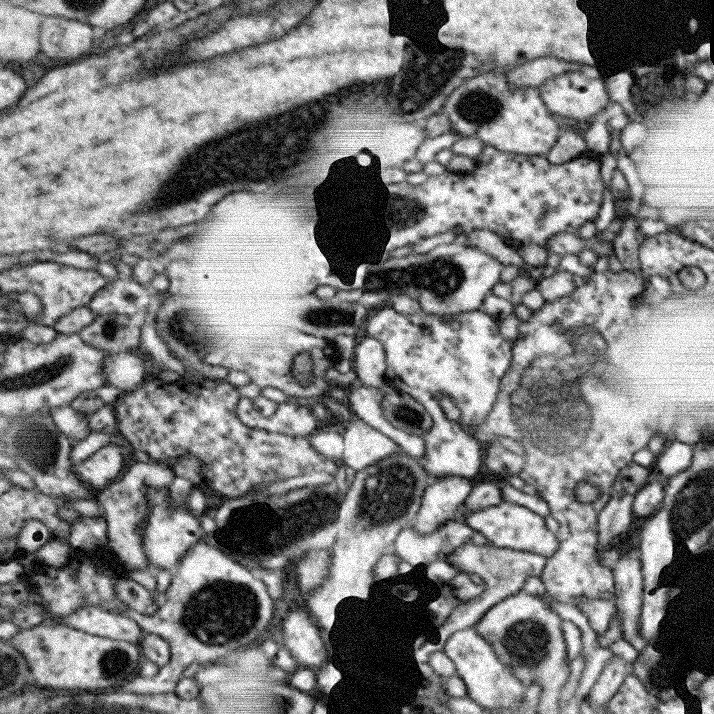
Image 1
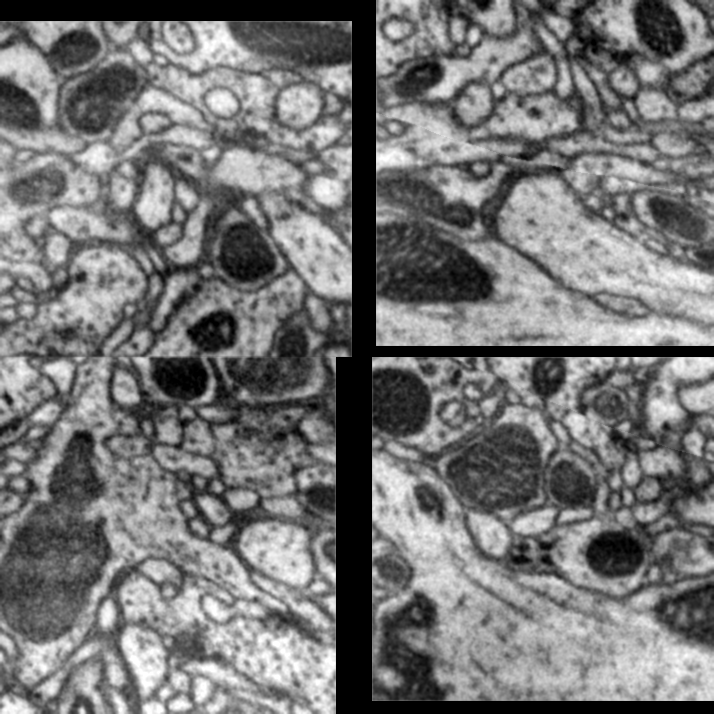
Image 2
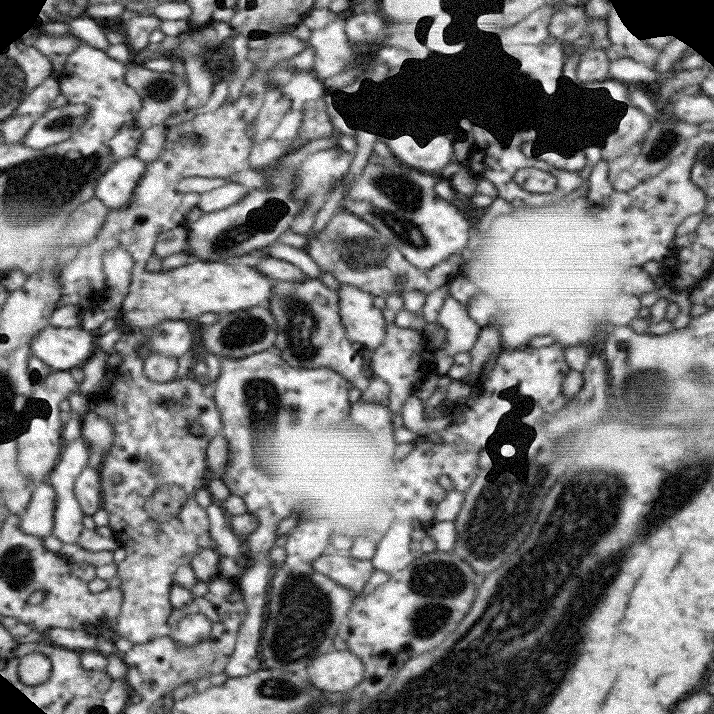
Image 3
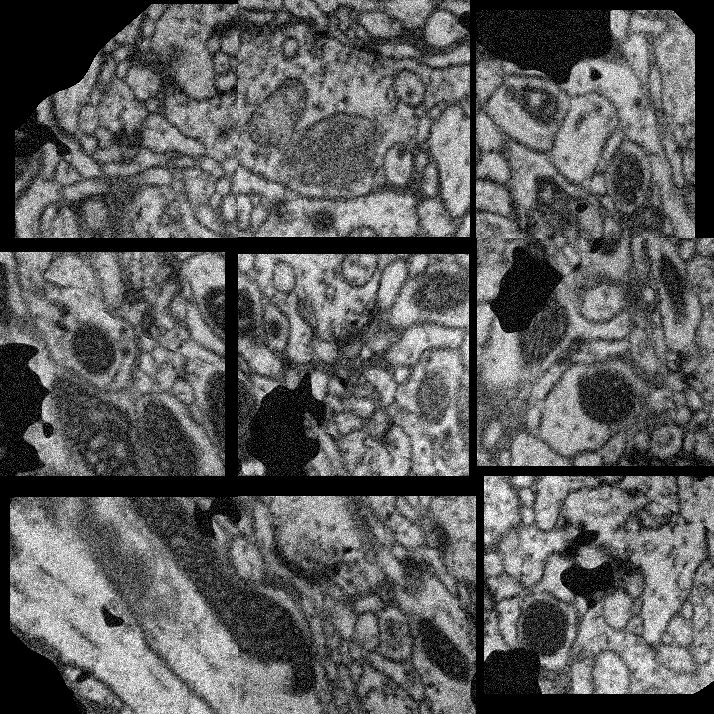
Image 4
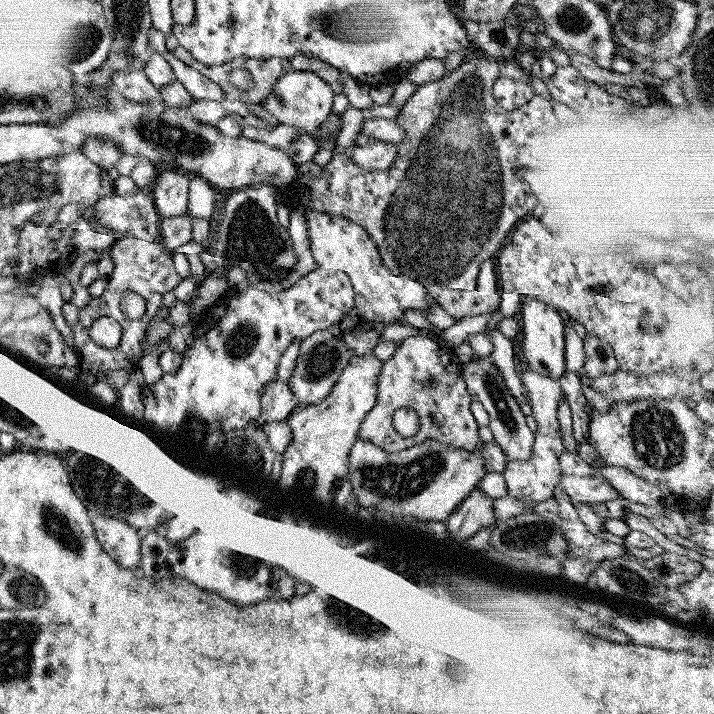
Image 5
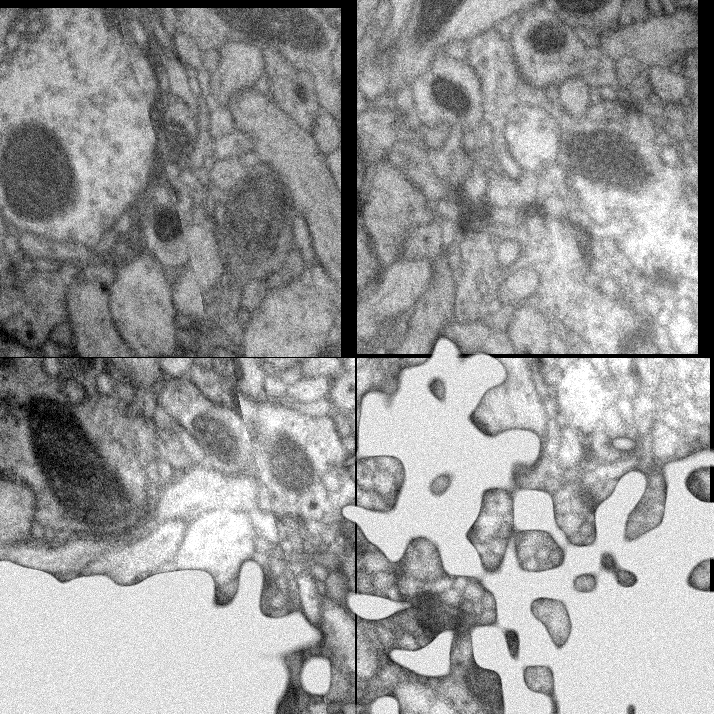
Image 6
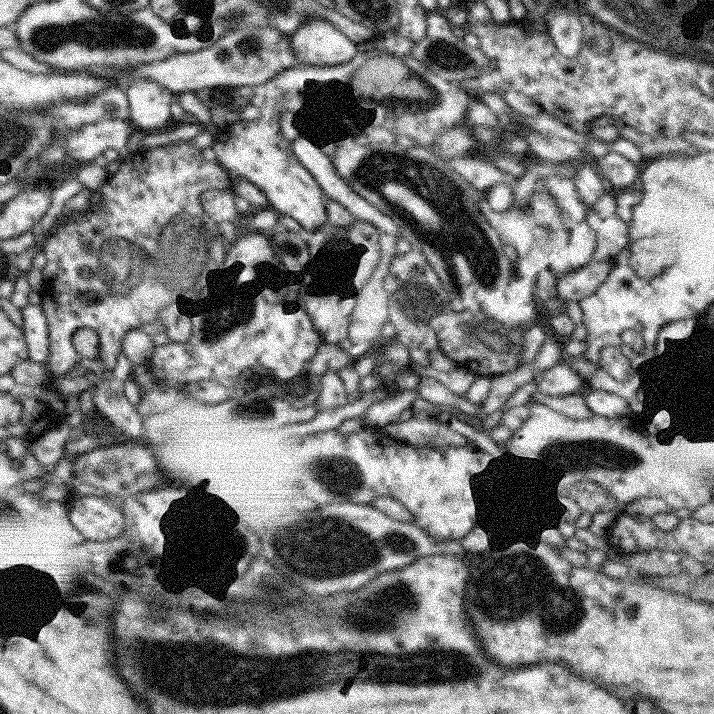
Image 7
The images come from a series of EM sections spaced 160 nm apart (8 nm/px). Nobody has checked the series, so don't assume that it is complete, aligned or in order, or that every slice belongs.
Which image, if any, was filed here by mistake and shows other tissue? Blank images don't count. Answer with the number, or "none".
6

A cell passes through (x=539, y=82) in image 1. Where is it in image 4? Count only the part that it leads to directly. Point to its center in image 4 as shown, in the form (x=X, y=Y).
(x=39, y=194)

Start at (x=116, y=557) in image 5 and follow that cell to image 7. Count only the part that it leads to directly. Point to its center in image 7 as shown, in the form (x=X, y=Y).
(x=96, y=520)

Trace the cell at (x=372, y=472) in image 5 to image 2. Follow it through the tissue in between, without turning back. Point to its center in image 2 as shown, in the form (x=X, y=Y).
(x=433, y=80)

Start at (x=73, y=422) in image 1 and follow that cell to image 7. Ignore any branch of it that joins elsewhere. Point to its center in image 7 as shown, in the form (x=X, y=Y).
(x=664, y=419)

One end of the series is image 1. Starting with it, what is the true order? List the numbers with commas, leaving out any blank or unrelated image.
1, 4, 7, 3, 2, 5

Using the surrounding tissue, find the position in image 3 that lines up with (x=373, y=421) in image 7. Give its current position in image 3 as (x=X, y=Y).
(x=428, y=398)

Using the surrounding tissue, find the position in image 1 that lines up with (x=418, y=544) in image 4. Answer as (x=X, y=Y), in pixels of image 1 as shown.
(x=186, y=367)

